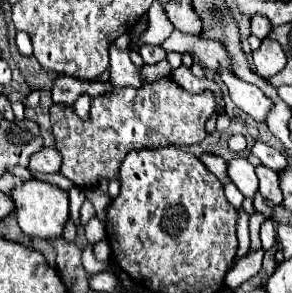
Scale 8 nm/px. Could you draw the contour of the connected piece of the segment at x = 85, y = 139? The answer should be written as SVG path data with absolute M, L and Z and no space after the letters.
M160 78L142 86L142 90L128 86L114 94L92 98L90 120L86 122L76 116L74 108L54 104L50 108L50 120L56 148L62 154L60 174L72 180L78 188L94 188L98 186L98 178L114 178L122 158L132 150L202 142L206 138L206 120L214 110L216 96L212 92L190 94L170 78Z

